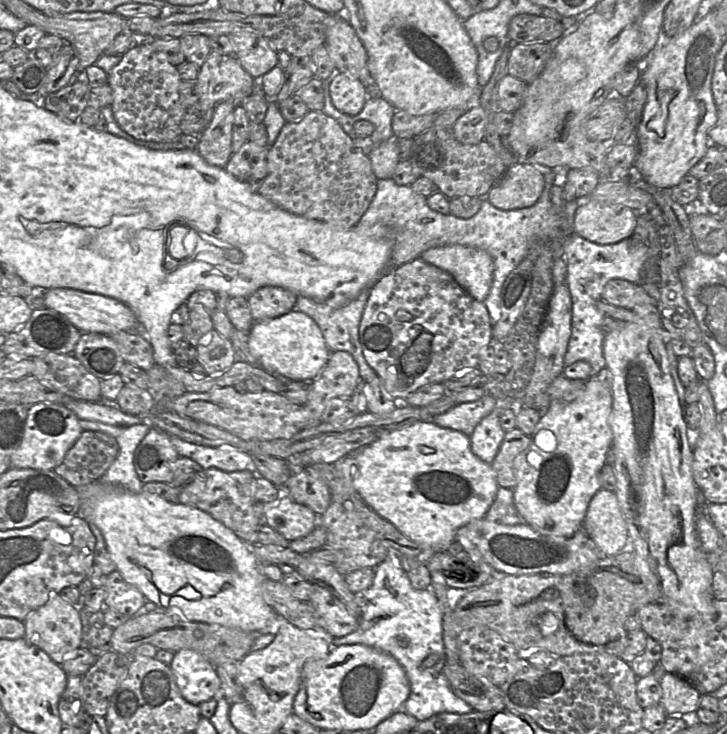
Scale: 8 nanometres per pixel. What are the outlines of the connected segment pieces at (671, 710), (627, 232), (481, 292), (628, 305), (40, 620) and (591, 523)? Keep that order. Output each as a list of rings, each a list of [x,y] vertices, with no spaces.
[[[666,672],[661,680],[660,704],[667,715],[695,713],[701,694],[685,678]]]
[[[581,198],[573,232],[598,244],[612,244],[630,238],[637,225],[638,212],[620,205],[603,204]]]
[[[464,245],[438,246],[425,250],[420,258],[448,272],[455,281],[475,300],[484,302],[493,281],[493,259],[485,250]]]
[[[623,279],[610,280],[603,289],[602,299],[629,310],[636,306],[657,303],[643,286]]]
[[[59,594],[52,596],[44,605],[32,610],[24,622],[24,639],[45,651],[57,664],[80,647],[82,640],[82,623],[79,605],[71,604]]]
[[[600,489],[593,496],[582,528],[601,556],[615,555],[627,547],[627,526],[614,492]]]

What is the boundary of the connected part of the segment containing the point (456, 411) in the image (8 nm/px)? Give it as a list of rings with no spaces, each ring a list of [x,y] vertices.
[[[486,395],[474,402],[457,404],[445,413],[434,417],[434,422],[444,428],[460,431],[470,436],[479,422],[496,408],[522,408],[521,400],[496,399]]]

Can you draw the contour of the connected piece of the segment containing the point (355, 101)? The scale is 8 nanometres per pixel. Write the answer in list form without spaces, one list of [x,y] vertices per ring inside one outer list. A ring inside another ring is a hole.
[[[341,72],[332,76],[329,94],[335,108],[350,116],[359,114],[368,98],[362,81]]]

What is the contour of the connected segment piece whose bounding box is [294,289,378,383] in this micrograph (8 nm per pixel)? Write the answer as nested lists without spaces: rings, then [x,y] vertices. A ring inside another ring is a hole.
[[[366,289],[350,303],[338,309],[332,309],[323,303],[314,301],[307,297],[297,296],[294,307],[295,310],[307,314],[317,323],[331,352],[346,351],[353,356],[359,366],[360,377],[366,383],[371,382],[376,378],[376,376],[378,376],[375,370],[367,363],[359,338],[360,322],[369,294],[370,290]]]

